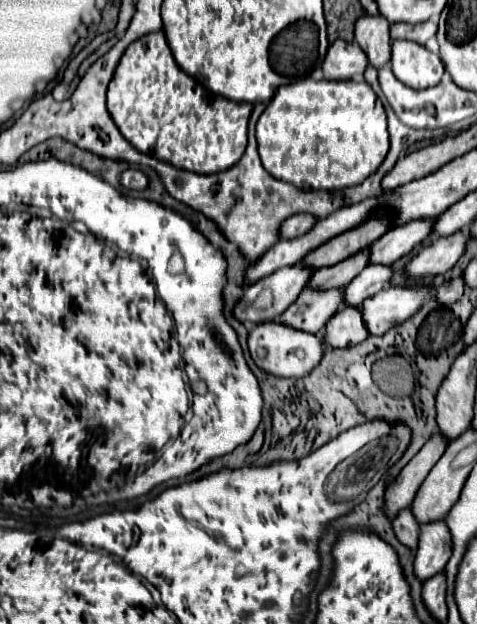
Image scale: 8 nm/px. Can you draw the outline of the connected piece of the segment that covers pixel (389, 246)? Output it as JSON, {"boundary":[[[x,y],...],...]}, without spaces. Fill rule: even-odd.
{"boundary":[[[433,218],[415,220],[385,232],[377,242],[371,244],[369,264],[393,264],[401,256],[409,254],[415,246],[419,246],[425,238],[429,238],[431,224],[433,224]]]}

